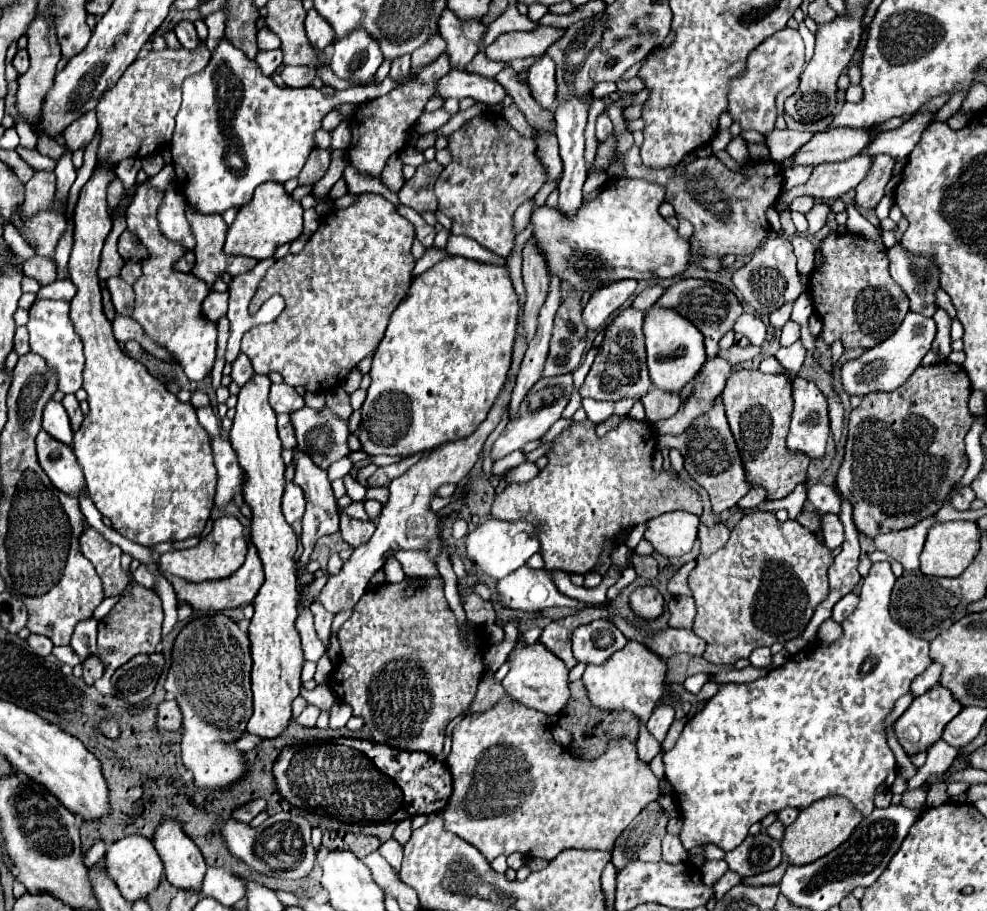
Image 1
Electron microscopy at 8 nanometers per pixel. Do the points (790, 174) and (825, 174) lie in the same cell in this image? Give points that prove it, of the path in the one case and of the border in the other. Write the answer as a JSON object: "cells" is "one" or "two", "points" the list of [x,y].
{"cells":"two","points":[[782,191],[789,191],[792,188],[795,188],[796,186],[805,185],[809,181],[809,178],[811,178],[811,176],[813,175],[814,167]]}

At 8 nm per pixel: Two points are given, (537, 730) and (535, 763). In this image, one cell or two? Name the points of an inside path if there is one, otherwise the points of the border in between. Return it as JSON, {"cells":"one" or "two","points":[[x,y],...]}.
{"cells":"one","points":[[538,747]]}

